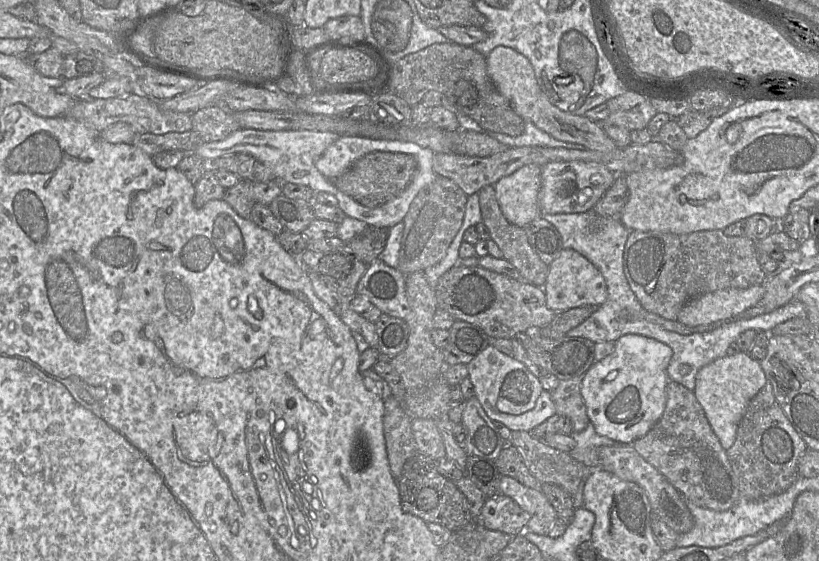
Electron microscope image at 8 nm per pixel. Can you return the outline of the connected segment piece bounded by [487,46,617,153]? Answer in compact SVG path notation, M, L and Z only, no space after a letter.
M504 46L493 49L487 57L487 73L498 92L508 100L517 115L524 121L531 121L553 138L603 153L617 148L599 123L589 120L584 115L577 116L564 112L553 105L541 90L530 61L516 50Z

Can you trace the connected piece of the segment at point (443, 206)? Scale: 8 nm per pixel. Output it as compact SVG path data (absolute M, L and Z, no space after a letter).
M437 175L432 183L423 187L412 201L404 217L397 269L405 276L439 263L458 233L465 215L468 196L452 180Z

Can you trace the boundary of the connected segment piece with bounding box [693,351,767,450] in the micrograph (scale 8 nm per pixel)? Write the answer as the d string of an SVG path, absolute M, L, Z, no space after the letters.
M742 351L717 358L697 372L693 393L703 408L713 432L725 450L733 445L739 422L750 400L766 382L767 379L760 361L753 359L748 353Z

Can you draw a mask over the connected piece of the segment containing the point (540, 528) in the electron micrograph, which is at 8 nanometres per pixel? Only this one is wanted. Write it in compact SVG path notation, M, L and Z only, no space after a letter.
M502 475L499 480L499 494L509 496L529 514L526 531L548 535L557 514L540 489L527 487L512 477Z

